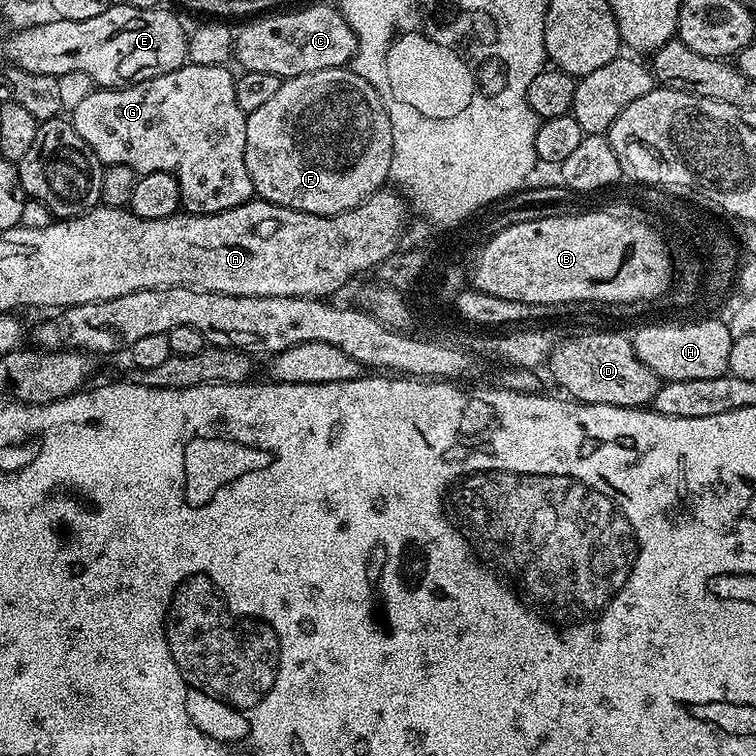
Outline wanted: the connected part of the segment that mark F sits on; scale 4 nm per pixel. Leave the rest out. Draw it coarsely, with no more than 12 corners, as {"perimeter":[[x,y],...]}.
{"perimeter":[[349,67],[247,113],[261,200],[333,216],[389,183],[394,134]]}

